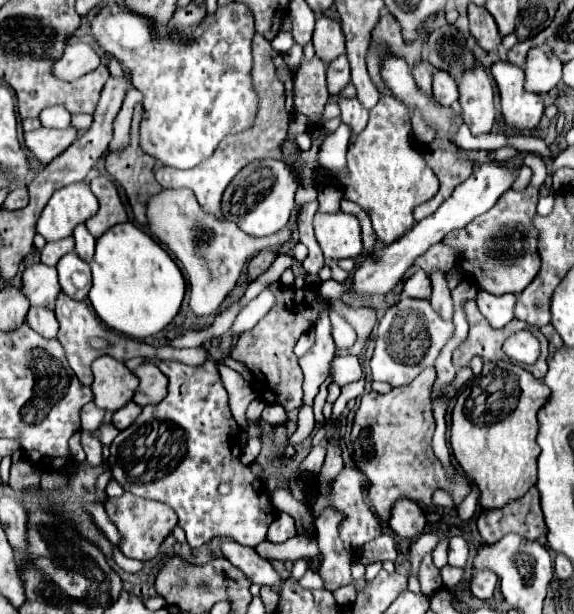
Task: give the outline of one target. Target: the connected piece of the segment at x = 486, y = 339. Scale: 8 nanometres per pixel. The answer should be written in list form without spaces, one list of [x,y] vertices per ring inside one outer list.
[[[468,300],[466,306],[466,316],[468,316],[468,324],[470,324],[470,332],[468,332],[468,338],[464,340],[464,344],[460,344],[456,350],[454,350],[454,358],[452,362],[456,366],[468,366],[472,356],[482,356],[484,360],[502,360],[506,358],[504,356],[504,350],[502,350],[502,344],[508,336],[520,332],[520,330],[528,330],[538,338],[542,336],[538,328],[532,328],[528,326],[526,322],[522,320],[512,320],[510,324],[506,324],[504,328],[496,330],[488,324],[488,320],[484,320],[484,316],[480,316],[480,310],[476,308],[476,302],[474,300]]]

